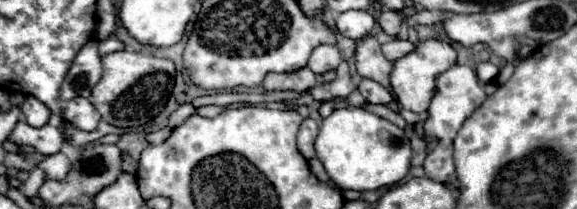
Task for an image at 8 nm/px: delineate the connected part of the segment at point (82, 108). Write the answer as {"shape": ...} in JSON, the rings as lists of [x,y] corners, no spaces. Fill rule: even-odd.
{"shape":[[[72,98],[64,108],[64,118],[80,130],[94,130],[100,122],[98,110],[88,98]]]}

